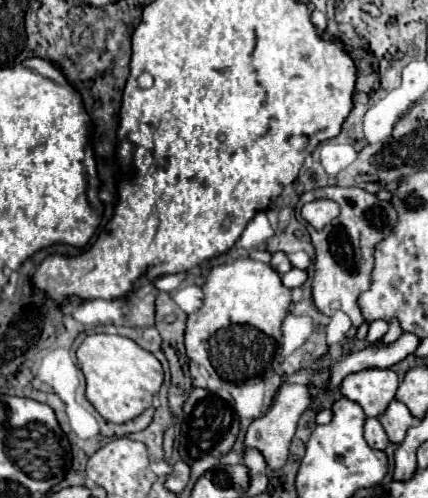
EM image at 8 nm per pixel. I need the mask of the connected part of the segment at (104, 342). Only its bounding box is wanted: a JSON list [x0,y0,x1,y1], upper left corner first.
[77,333,163,423]

